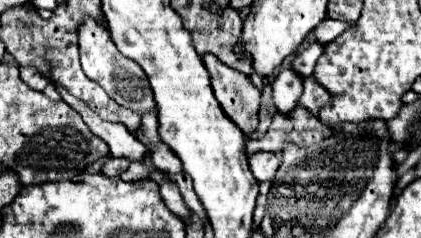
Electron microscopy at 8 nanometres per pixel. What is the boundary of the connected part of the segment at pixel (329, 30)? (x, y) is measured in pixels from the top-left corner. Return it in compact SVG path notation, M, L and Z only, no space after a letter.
M323 20L317 28L315 28L315 34L317 34L317 40L327 44L327 42L333 42L337 36L341 36L345 30L353 28L355 22L343 22L343 20Z

